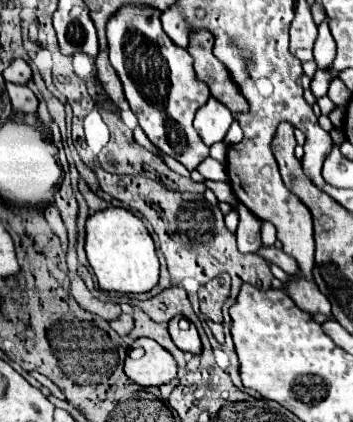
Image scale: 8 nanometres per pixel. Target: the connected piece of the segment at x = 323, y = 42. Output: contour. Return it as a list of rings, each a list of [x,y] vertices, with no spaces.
[[[327,21],[319,25],[319,35],[317,35],[317,41],[315,41],[315,47],[313,47],[313,59],[315,59],[319,69],[331,69],[333,67],[335,41],[331,37]]]

